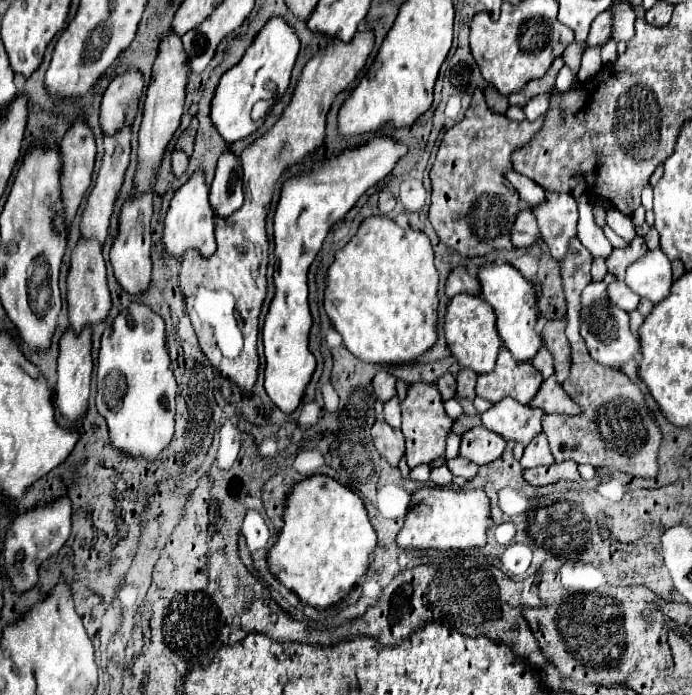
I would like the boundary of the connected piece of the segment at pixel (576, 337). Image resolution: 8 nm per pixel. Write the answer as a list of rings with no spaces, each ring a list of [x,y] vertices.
[[[578,237],[570,241],[570,253],[566,261],[560,263],[562,271],[562,285],[568,303],[568,327],[566,337],[572,345],[572,369],[568,379],[562,383],[564,391],[582,407],[582,415],[546,415],[544,417],[544,435],[548,437],[550,451],[556,463],[562,461],[576,461],[578,465],[588,463],[596,469],[616,469],[632,477],[654,479],[660,471],[658,465],[658,451],[662,443],[662,431],[656,419],[650,415],[646,407],[646,399],[642,391],[632,383],[626,373],[614,371],[608,367],[598,365],[592,361],[586,343],[580,337],[580,307],[582,307],[582,289],[590,283],[590,265],[592,255],[584,249]]]

